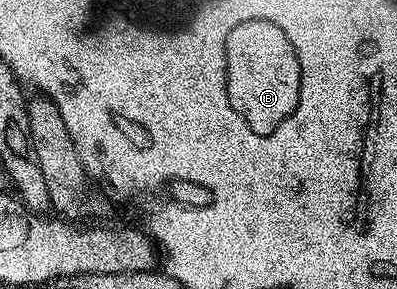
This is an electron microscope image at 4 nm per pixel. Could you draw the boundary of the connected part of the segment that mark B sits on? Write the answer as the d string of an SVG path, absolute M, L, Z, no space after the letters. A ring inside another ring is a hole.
M257 19L231 22L227 28L227 36L219 52L225 69L225 99L227 108L234 112L247 131L268 136L275 130L283 129L296 113L301 90L301 62L297 62L297 52L293 50L290 38L287 31L266 28Z

